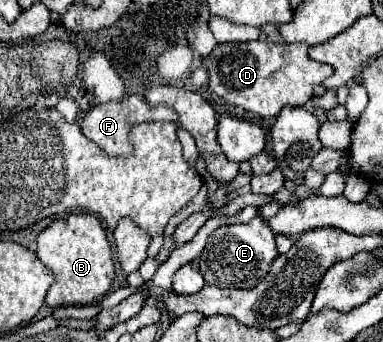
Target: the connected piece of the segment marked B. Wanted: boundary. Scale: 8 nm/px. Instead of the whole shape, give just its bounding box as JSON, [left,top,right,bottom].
[36,214,114,306]

